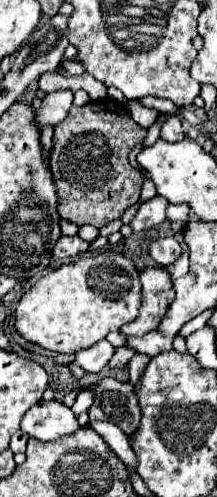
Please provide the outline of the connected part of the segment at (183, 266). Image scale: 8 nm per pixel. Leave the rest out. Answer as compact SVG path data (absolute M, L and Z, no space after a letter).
M177 234L175 238L177 238L177 240L181 242L181 246L183 246L183 254L181 254L181 258L175 262L175 266L169 266L167 270L169 270L169 274L171 274L173 278L179 278L179 276L185 276L185 274L189 272L189 258L187 258L187 246L183 244L183 236Z

